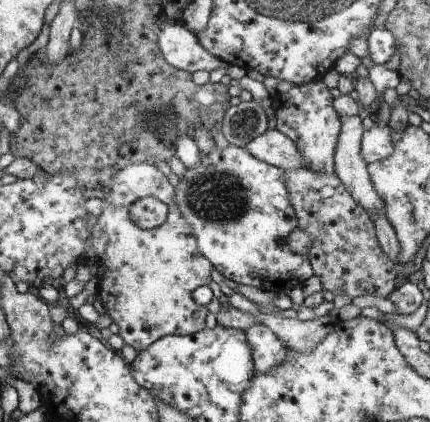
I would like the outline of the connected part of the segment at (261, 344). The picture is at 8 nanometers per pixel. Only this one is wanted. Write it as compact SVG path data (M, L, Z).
M261 323L251 325L245 333L253 351L254 369L258 373L270 373L271 369L286 361L288 350L269 327Z

